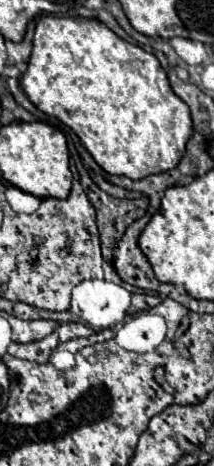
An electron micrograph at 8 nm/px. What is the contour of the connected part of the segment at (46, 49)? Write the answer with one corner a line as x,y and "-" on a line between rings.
41,16
21,88
41,112
61,120
77,134
81,144
105,172
127,176
131,180
175,168
193,134
189,106
171,90
167,72
161,68
159,60
141,46
125,42
103,22
93,18

